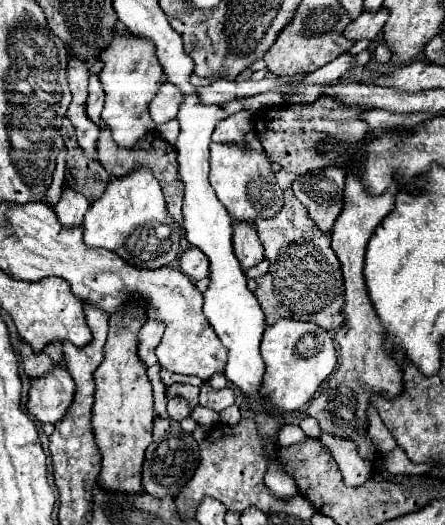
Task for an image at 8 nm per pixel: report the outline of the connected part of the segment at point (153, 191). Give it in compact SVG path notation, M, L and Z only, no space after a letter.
M137 170L123 178L113 178L103 196L95 200L85 214L83 222L85 244L93 248L105 248L119 254L127 264L147 270L173 266L183 230L173 224L173 218L165 212L165 198L161 186L149 170Z

